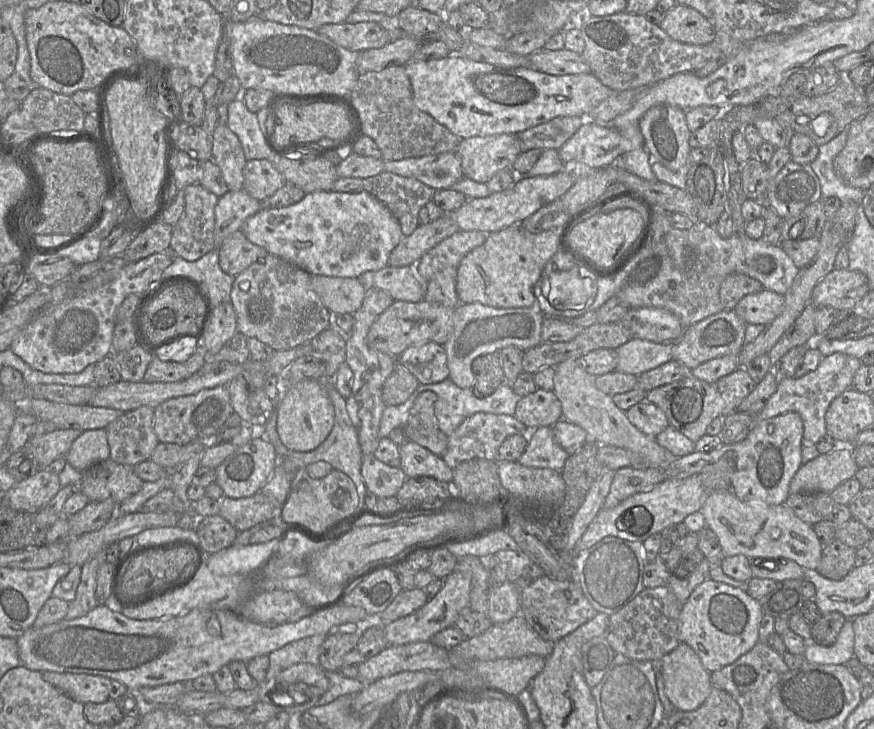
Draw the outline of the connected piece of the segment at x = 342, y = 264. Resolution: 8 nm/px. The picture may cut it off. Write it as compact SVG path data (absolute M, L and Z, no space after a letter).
M314 191L296 204L260 209L240 229L247 239L312 275L359 278L367 271L378 271L388 265L391 251L403 237L401 226L390 210L366 191L359 193Z

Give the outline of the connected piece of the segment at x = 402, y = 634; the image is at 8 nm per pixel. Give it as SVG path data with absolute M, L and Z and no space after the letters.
M452 572L443 580L443 587L436 596L424 606L407 616L385 625L385 636L389 645L403 645L413 642L430 641L436 633L454 626L462 611L469 608L471 591L471 574Z

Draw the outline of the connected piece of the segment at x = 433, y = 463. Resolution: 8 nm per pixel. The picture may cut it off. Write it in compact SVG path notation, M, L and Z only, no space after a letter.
M406 440L399 446L400 468L408 478L428 476L446 483L452 483L453 469L442 457L433 454L419 444Z

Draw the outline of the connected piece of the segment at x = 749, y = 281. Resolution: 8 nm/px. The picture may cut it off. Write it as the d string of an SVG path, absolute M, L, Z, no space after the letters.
M729 274L721 283L719 297L723 310L733 310L746 295L757 293L764 288L762 284L744 274Z

